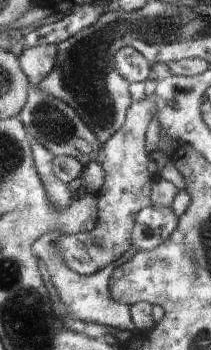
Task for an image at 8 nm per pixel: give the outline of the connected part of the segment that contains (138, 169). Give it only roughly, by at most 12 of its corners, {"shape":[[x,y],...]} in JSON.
{"shape":[[152,97],[134,103],[95,162],[106,176],[93,232],[54,243],[78,274],[129,255],[149,203]]}

